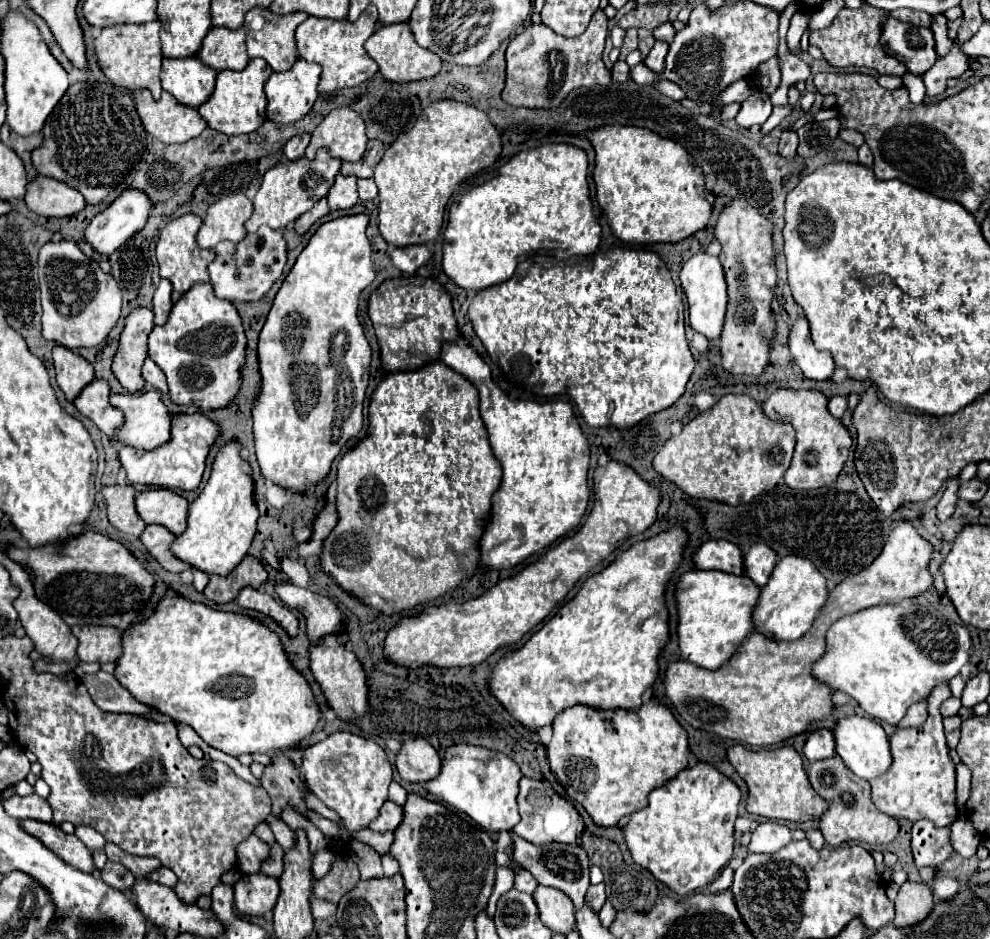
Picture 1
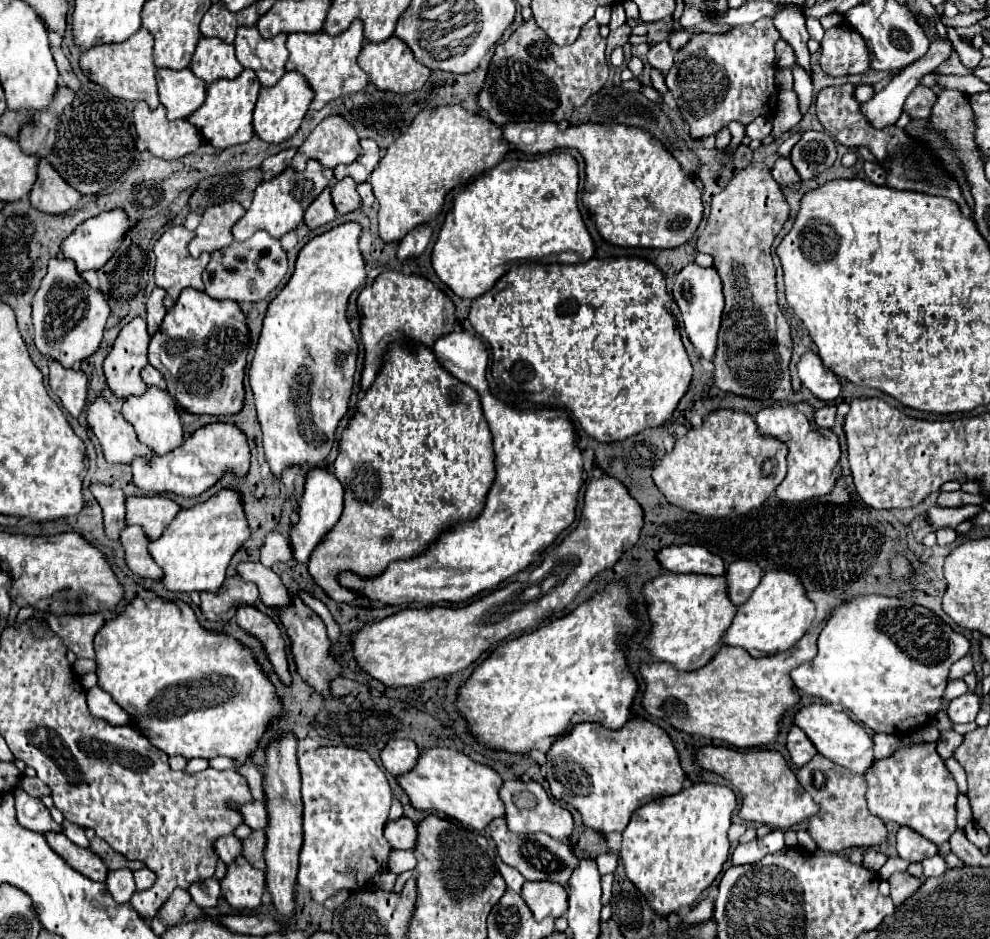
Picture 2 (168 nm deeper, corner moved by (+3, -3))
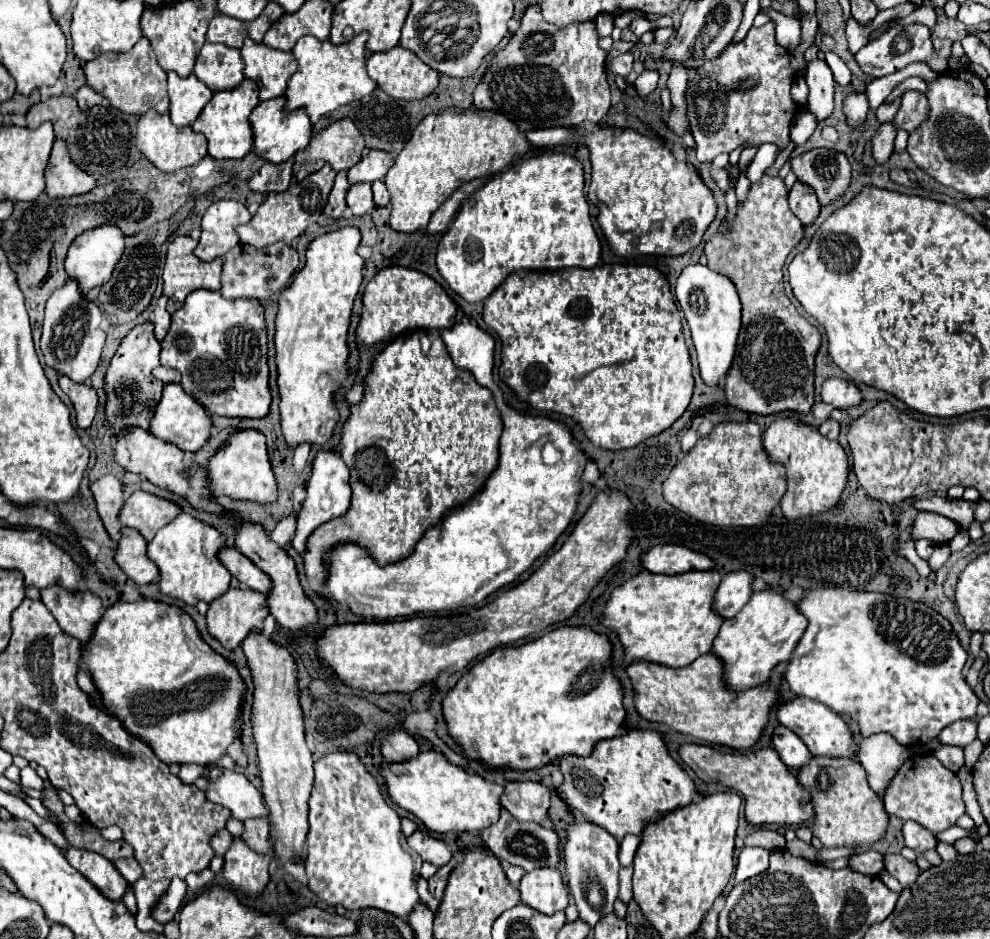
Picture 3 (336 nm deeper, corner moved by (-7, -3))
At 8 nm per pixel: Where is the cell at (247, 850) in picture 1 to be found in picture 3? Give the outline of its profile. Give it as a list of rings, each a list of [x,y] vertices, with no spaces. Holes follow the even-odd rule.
[[[226,829],[218,831],[218,833],[210,839],[210,847],[214,849],[214,853],[216,853],[218,857],[224,857],[224,851],[228,851],[230,845],[232,845],[232,835],[230,835]]]

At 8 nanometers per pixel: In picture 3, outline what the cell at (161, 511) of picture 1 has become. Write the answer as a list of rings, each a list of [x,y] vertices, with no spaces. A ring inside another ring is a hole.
[[[134,491],[120,509],[118,519],[124,527],[140,531],[142,537],[150,541],[156,535],[156,531],[168,525],[178,513],[180,507],[176,503],[150,495],[146,491]]]

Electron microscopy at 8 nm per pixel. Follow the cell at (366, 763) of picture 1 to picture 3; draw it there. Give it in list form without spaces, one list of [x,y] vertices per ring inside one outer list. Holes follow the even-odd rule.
[[[330,753],[314,763],[314,789],[310,797],[310,831],[308,831],[308,857],[306,875],[308,887],[328,905],[342,905],[348,911],[354,909],[380,909],[404,921],[410,919],[414,905],[420,901],[416,881],[420,877],[422,859],[406,843],[400,829],[400,817],[386,803],[380,785],[366,771],[354,753]]]

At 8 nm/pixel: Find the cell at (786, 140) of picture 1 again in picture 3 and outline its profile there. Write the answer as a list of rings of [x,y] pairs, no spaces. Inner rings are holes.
[[[794,183],[792,191],[788,195],[788,205],[790,205],[790,211],[804,225],[814,223],[820,213],[820,203],[816,203],[816,195],[812,195],[812,191],[808,191],[808,187],[804,187],[800,183]]]

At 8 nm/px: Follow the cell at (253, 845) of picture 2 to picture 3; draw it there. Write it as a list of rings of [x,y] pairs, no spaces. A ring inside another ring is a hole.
[[[258,817],[258,819],[246,819],[244,821],[244,833],[242,833],[244,843],[258,853],[268,853],[270,849],[270,825],[268,817]]]

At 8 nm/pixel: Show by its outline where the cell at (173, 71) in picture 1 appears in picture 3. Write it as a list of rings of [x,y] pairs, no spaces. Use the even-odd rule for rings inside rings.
[[[168,73],[168,97],[170,97],[170,119],[176,127],[192,125],[204,105],[212,99],[212,91],[200,83],[194,75],[178,77]]]

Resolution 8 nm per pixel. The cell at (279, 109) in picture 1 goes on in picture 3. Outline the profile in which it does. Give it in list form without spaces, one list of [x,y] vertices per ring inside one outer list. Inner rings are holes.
[[[284,97],[270,99],[264,103],[258,103],[256,111],[250,115],[252,123],[252,153],[268,163],[284,163],[290,157],[294,157],[298,151],[306,149],[310,141],[310,119],[304,109],[296,109],[294,113],[284,113]]]

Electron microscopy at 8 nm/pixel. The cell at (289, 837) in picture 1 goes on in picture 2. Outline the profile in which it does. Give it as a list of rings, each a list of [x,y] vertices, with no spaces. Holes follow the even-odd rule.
[[[260,801],[246,803],[246,807],[242,807],[242,815],[244,815],[244,823],[248,827],[266,831],[266,827],[268,827],[268,811],[266,811],[264,803],[260,803]]]

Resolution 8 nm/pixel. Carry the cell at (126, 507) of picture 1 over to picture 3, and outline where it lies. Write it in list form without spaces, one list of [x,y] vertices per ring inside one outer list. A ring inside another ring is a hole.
[[[104,475],[98,481],[90,483],[90,491],[94,495],[98,515],[104,523],[110,539],[118,541],[120,529],[122,529],[122,525],[118,521],[118,513],[120,513],[120,507],[124,505],[124,491],[122,491],[120,479],[116,479],[114,475]]]

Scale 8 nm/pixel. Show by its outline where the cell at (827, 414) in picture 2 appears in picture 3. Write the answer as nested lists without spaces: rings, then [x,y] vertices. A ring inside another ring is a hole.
[[[826,419],[826,421],[818,427],[818,431],[820,431],[824,437],[828,437],[828,439],[838,439],[840,423],[838,423],[838,421],[832,421],[832,419]]]

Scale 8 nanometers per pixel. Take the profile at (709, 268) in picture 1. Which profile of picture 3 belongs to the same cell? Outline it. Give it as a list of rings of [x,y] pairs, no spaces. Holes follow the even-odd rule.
[[[690,265],[686,267],[678,281],[676,281],[676,297],[684,311],[684,317],[690,327],[692,343],[696,347],[700,375],[706,385],[716,387],[720,377],[724,377],[732,365],[736,345],[738,345],[738,333],[742,327],[742,305],[736,293],[736,287],[730,279],[724,279],[722,275],[716,275],[716,271],[710,271],[706,265]]]

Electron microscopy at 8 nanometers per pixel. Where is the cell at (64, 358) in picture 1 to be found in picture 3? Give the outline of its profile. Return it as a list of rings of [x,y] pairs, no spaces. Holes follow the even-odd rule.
[[[60,377],[60,389],[70,397],[74,411],[76,411],[76,423],[80,429],[88,429],[98,407],[96,391],[84,383],[72,383],[68,377]]]

